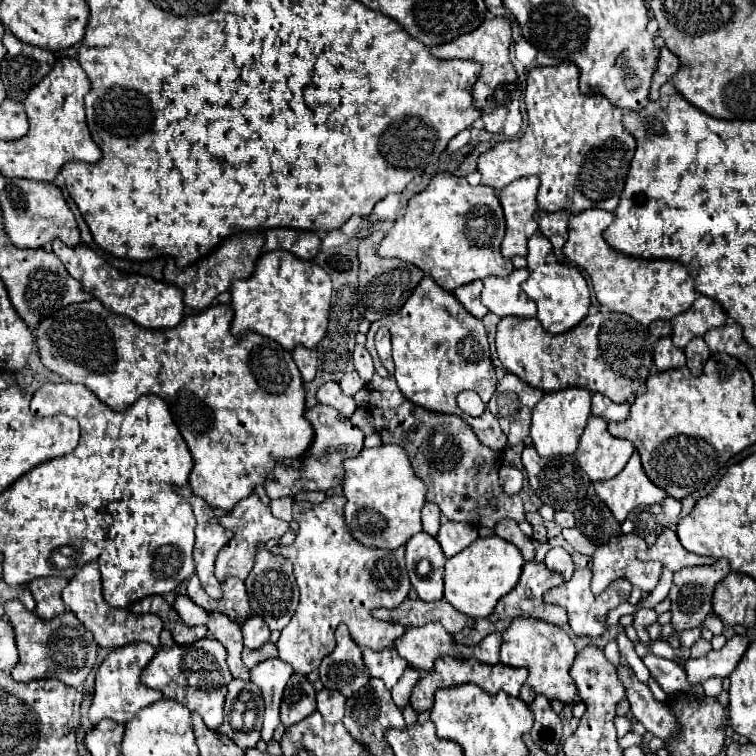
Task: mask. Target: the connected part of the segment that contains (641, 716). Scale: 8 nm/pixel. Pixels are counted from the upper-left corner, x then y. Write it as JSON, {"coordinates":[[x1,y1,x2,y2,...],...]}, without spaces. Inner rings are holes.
{"coordinates":[[631,673,631,681,627,683,627,701,631,705,631,713,633,717,645,725,647,731,651,731,655,737,667,739,669,735,675,733,677,729,677,721,671,715,669,707,661,701,657,701,651,693,651,689,641,683,639,679,633,677]]}

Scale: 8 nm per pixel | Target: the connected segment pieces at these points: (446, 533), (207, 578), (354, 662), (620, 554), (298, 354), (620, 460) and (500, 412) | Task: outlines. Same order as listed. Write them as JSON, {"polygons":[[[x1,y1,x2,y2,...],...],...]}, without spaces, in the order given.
{"polygons":[[[445,521,441,523,441,529,437,533,437,541,445,553,445,557,453,557,459,551,463,551,467,545,471,545,471,541,475,541,477,535,477,527,469,525,469,523,455,523,455,521]],[[181,489,181,495,185,495,185,499,191,503,193,513,197,517,197,529,195,529,197,539,195,539,195,551,193,551,193,559,197,565,195,571,207,595,213,599,219,599,221,587,213,575,213,565,215,565,215,557,219,549,229,541,231,533,223,529,219,521,215,521,213,507,205,499,193,495,189,489]],[[347,625,337,627,337,647,323,659,319,677,327,689,339,689,345,697,351,697,357,689,363,689,369,681,361,647,349,635]],[[635,533,611,537,611,541,607,541,605,545,599,545,597,551,595,551,595,555,593,555,593,565,591,568,593,573,591,590,593,593,600,595,611,581,615,581,619,577,629,579,635,587,639,587,643,591,653,591,655,585,657,585,657,581,659,581,659,577,661,577,661,567,663,565,659,561,639,561,637,559,637,551,647,547,645,540,639,537,639,535,635,535]],[[295,347,293,349,293,361,297,363,303,381,313,381,315,373,317,373,317,351,315,349,307,349,307,347]],[[591,415,575,457,591,481,601,481,615,477,627,465,633,451,635,445,631,441,609,435,607,423,601,417]],[[507,373,497,383,497,389,487,403,487,409,499,419,511,447,521,443,529,435,531,411,541,397,541,389,529,387,527,381,521,381,513,373]]]}

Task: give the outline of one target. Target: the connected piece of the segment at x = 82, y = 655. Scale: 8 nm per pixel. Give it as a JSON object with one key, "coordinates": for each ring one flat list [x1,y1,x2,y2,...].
{"coordinates":[[7,601,5,615,15,629,15,639,19,649,19,663,11,671,11,677,15,681,25,683,31,679,55,677,71,687,83,685,83,681,87,679,87,675,93,671,97,663,99,645,97,641,93,641,93,633,89,633,85,625,81,625,81,621,73,617,73,613,63,613,47,621,27,611,21,601]]}

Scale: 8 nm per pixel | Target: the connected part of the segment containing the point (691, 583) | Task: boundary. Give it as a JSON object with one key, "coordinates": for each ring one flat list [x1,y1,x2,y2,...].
{"coordinates":[[717,559,713,565,695,565,695,567,685,567,681,571,675,573,673,577,673,587,669,591,669,599,671,599,671,613,673,613,673,629,675,631,683,631,683,629,691,629,691,627,699,627,703,623,703,619,711,613,713,607,713,589,715,585,729,573,729,561,725,559]]}

